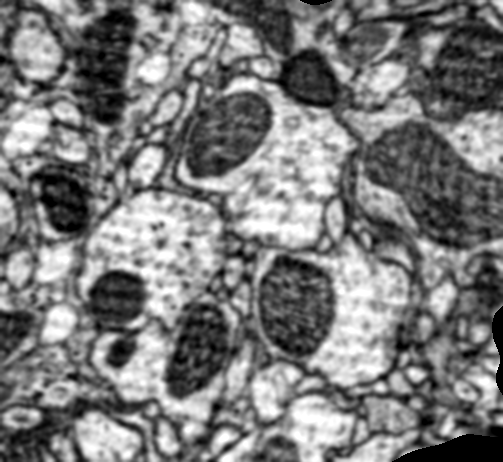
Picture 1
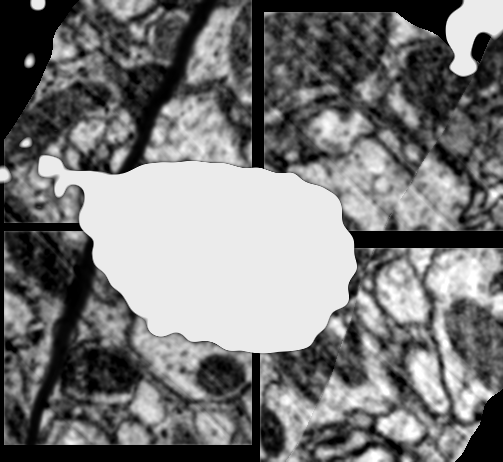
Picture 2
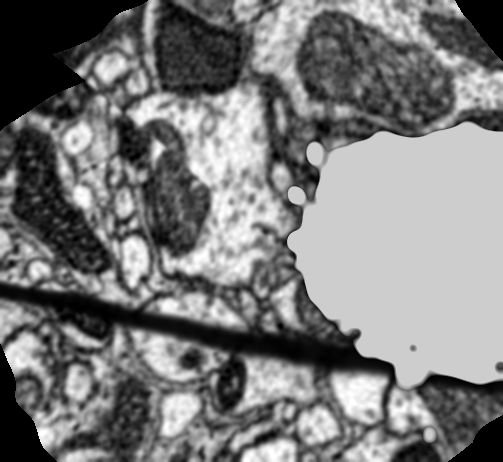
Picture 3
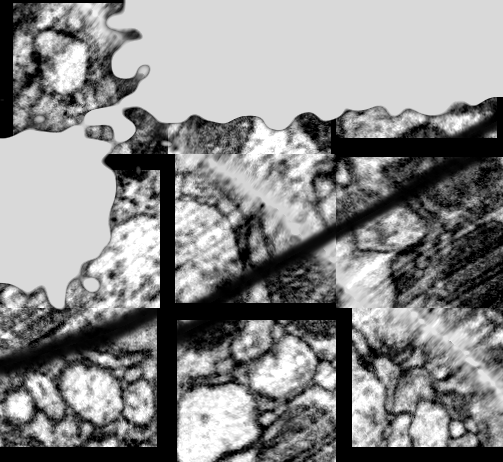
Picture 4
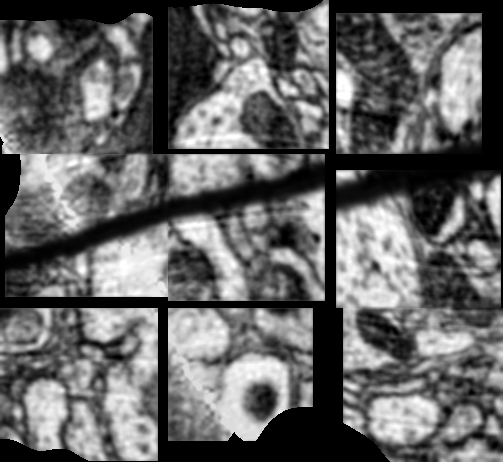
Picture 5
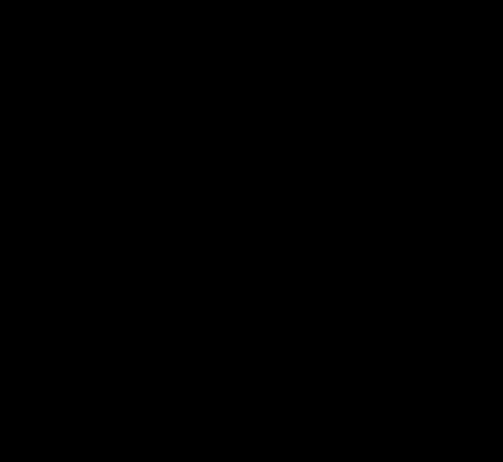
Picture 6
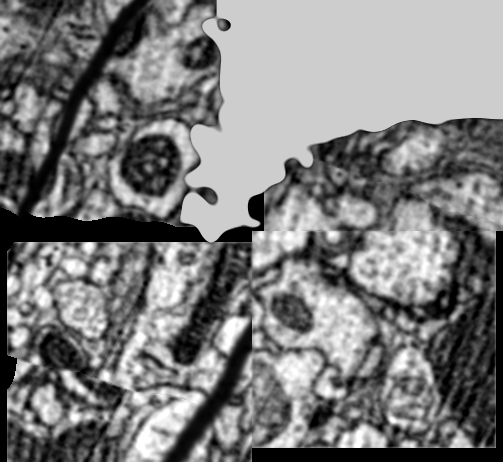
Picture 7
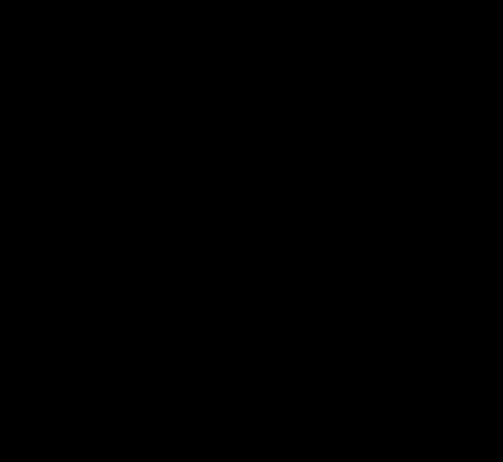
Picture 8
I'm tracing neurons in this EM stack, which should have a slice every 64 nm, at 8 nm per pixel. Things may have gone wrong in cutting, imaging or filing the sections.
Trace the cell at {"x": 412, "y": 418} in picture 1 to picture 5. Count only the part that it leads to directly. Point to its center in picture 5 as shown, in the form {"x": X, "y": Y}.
{"x": 78, "y": 374}

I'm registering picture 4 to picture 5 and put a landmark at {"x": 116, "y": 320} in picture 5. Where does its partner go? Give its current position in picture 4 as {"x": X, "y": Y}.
{"x": 382, "y": 322}

